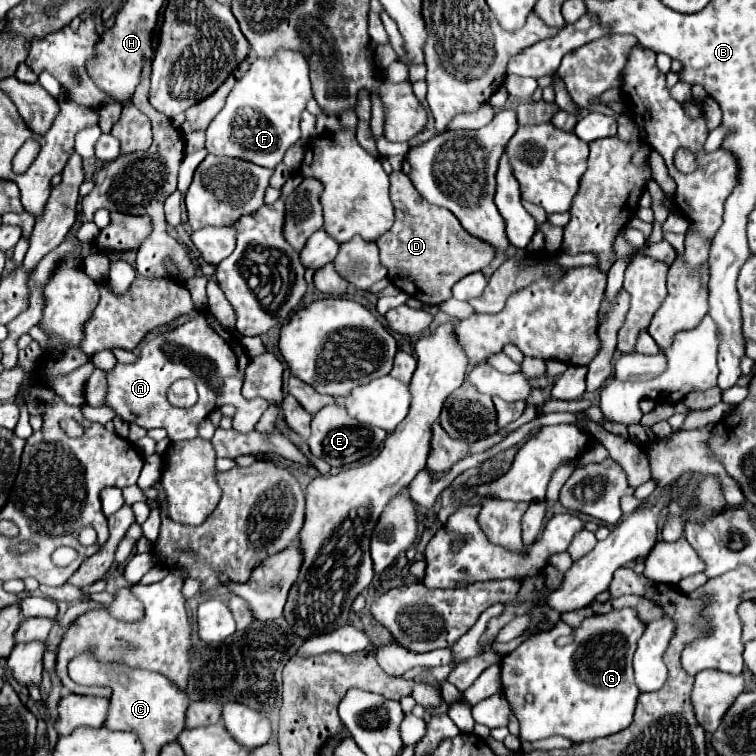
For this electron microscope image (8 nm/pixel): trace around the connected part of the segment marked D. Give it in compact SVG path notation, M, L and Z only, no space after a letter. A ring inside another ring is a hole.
M403 172L391 174L391 202L395 208L395 222L389 232L377 240L381 262L389 270L391 284L425 306L449 300L455 282L471 272L483 270L495 258L495 250L487 242L465 232L447 208L427 204Z

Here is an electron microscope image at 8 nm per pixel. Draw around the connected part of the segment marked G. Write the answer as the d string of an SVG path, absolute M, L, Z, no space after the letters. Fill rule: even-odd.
M631 608L613 610L607 614L595 614L593 618L585 618L579 628L571 628L565 622L557 622L545 634L529 638L521 642L513 652L509 652L501 660L501 686L503 696L511 704L519 724L523 740L543 740L549 736L565 736L571 742L587 742L599 736L611 736L619 730L625 730L633 722L633 710L639 696L639 688L633 682L631 658L637 650L637 640L645 630L645 622L641 622ZM573 636L569 644L559 646L557 638ZM533 694L533 702L527 702L525 696Z

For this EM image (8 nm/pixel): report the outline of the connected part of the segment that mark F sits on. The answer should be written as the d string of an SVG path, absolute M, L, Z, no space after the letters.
M279 50L275 60L253 60L249 70L231 88L223 110L207 128L205 150L215 156L229 156L275 168L289 146L301 138L299 120L307 102L313 98L309 66L301 52Z

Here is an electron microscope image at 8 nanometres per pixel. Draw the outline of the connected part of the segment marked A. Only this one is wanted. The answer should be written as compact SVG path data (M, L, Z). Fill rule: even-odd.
M201 310L193 320L185 322L183 326L143 340L139 350L139 360L135 364L117 364L115 370L107 374L107 406L111 406L125 422L135 422L145 430L165 428L171 442L197 438L199 422L223 404L233 404L237 408L233 416L233 428L241 434L247 434L253 430L253 426L259 422L261 414L269 406L262 398L247 402L241 396L243 372L249 364L249 356L245 354L245 348L241 344L237 346L233 336L223 330L223 326L209 312ZM191 376L199 392L197 404L183 410L171 406L165 396L167 388L175 380Z

